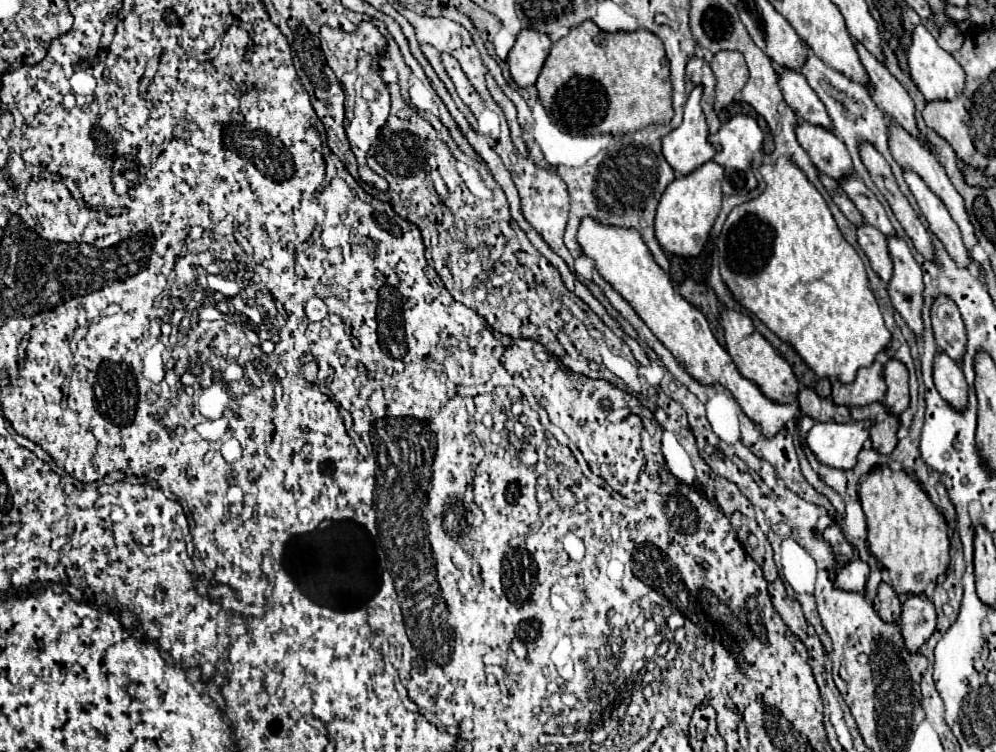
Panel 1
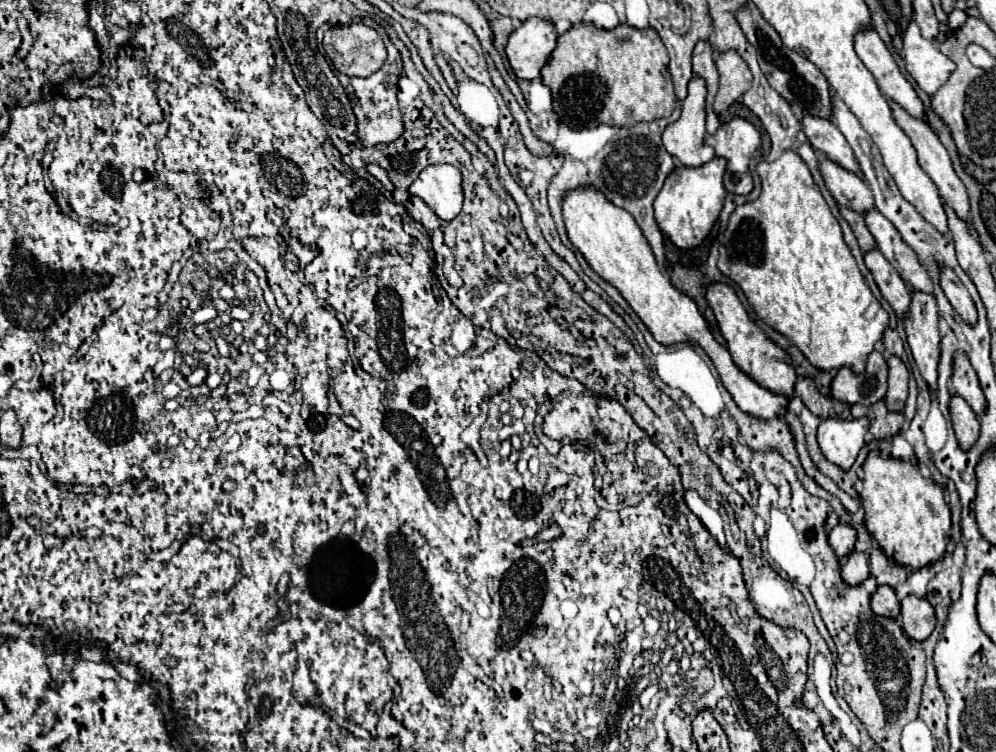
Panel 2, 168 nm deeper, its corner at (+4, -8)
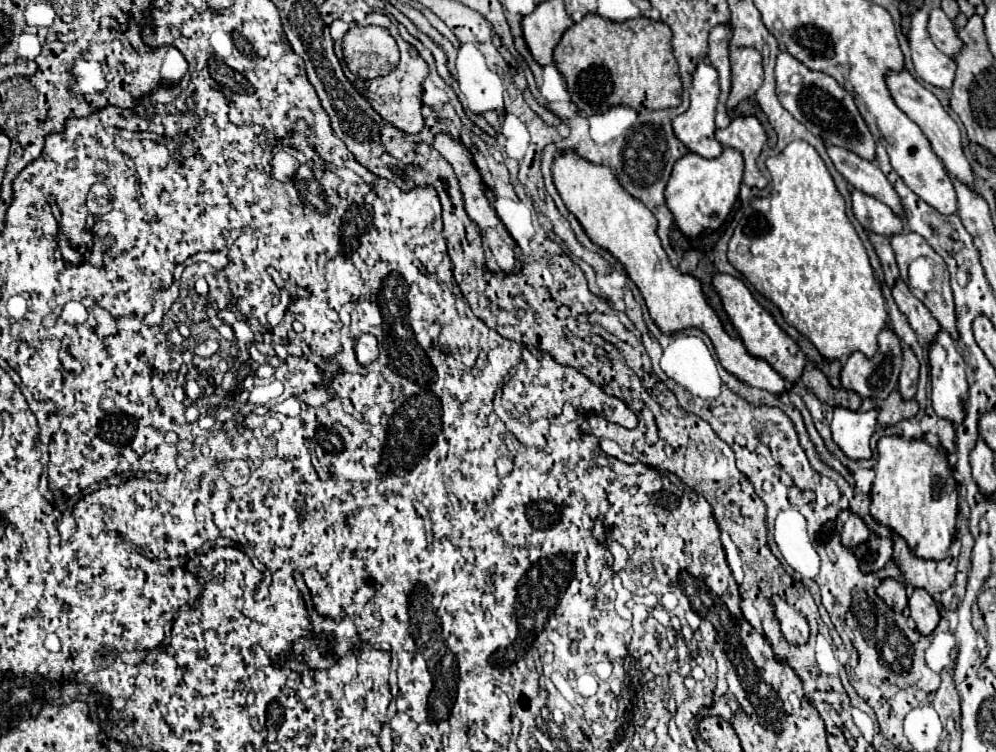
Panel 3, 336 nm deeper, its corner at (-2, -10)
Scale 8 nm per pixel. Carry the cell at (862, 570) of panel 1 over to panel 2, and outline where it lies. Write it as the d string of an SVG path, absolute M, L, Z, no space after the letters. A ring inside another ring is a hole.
M853 551L847 561L841 565L841 577L849 587L857 587L869 577L869 565L867 565L867 555Z

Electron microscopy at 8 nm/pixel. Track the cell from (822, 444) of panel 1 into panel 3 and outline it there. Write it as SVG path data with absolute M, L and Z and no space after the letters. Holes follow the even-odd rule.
M835 407L831 431L835 443L849 459L871 459L869 439L875 433L877 411L851 411Z

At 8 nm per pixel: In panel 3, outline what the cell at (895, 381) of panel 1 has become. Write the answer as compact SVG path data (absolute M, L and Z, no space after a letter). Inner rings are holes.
M909 345L903 347L903 369L899 375L899 393L903 399L913 399L919 381L919 361Z

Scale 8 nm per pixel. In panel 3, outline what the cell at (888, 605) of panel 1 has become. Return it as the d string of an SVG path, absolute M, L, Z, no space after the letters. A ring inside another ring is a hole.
M883 579L881 585L877 587L877 595L893 609L893 611L903 611L907 605L907 593L905 585L895 581L895 579Z

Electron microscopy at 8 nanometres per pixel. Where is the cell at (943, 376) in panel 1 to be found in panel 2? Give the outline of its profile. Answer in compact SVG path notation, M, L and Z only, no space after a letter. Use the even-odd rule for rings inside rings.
M951 393L949 413L951 413L953 431L957 435L961 449L969 449L969 445L977 441L977 433L979 433L979 421L977 421L975 411L969 407L969 403L961 395Z

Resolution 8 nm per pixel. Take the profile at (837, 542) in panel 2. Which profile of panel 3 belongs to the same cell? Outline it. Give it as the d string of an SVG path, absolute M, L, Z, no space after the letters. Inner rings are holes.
M849 515L849 519L845 521L843 525L843 531L841 531L841 543L847 547L847 549L853 549L857 547L859 543L863 543L863 539L869 537L869 527L863 523L863 519L859 515Z

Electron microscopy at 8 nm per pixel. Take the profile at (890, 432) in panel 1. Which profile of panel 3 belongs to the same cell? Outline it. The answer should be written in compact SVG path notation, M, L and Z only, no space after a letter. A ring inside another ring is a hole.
M893 391L887 399L877 403L877 413L879 413L879 423L881 425L895 425L901 419L911 419L919 411L919 405L915 399L901 399L899 391Z

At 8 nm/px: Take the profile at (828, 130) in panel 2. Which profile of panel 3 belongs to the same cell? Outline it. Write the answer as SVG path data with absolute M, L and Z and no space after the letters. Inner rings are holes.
M829 147L827 153L837 171L849 181L849 185L853 185L853 189L883 201L897 217L903 217L901 197L875 163L867 163L865 159L859 159L859 155L841 147Z

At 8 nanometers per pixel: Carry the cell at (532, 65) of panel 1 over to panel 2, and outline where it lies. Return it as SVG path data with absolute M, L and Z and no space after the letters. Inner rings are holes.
M531 17L515 29L507 43L507 59L517 79L539 77L541 67L555 49L555 27L547 21Z

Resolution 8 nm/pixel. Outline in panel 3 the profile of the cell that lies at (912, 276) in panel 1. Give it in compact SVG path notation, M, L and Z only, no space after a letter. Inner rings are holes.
M941 331L937 341L929 347L929 359L931 359L931 385L933 385L933 409L939 417L951 421L951 423L963 423L967 415L967 399L969 399L969 383L965 373L965 361L961 353L957 351L957 343L947 335L947 331Z

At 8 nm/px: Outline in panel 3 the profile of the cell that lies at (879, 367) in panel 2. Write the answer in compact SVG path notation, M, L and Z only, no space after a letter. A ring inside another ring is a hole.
M885 327L879 333L879 349L873 357L865 357L861 351L855 351L849 355L841 369L841 385L859 393L861 397L879 397L885 399L895 387L897 387L897 377L901 371L901 361L903 361L903 351L901 351L901 339L895 335L893 329Z

